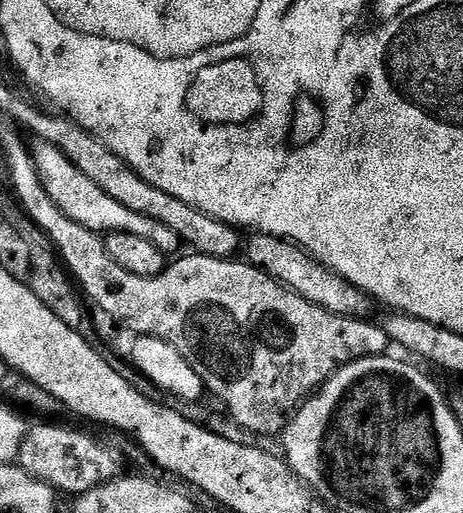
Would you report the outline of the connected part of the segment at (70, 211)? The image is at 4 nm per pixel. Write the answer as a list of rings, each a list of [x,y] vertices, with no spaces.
[[[37,139],[34,144],[36,145],[30,148],[32,163],[40,175],[42,186],[46,186],[46,194],[50,194],[50,198],[58,202],[58,210],[62,210],[66,218],[74,218],[74,222],[86,226],[86,230],[91,232],[125,232],[138,238],[146,238],[146,242],[154,242],[154,246],[158,246],[158,250],[166,254],[181,251],[179,248],[182,248],[182,241],[178,234],[174,234],[174,230],[170,230],[170,226],[154,222],[154,218],[146,218],[146,214],[137,214],[135,210],[122,206],[122,202],[110,198],[110,194],[106,194],[102,186],[90,182],[90,178],[86,178],[86,174],[82,174],[82,170],[78,170],[78,166],[74,166],[74,162],[70,162],[70,158],[66,158],[66,154],[58,146],[42,139]]]

